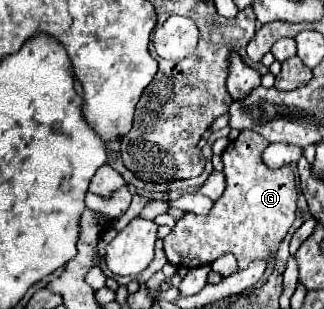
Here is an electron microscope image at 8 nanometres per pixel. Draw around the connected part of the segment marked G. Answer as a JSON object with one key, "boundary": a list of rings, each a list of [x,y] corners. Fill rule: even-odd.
{"boundary":[[[240,132],[222,152],[226,190],[214,202],[210,214],[198,216],[186,212],[172,232],[164,238],[164,252],[170,264],[196,268],[202,264],[212,264],[224,254],[234,254],[240,268],[250,262],[276,252],[282,238],[296,218],[296,176],[292,166],[280,170],[270,170],[262,162],[262,152],[268,142],[254,132]]]}

